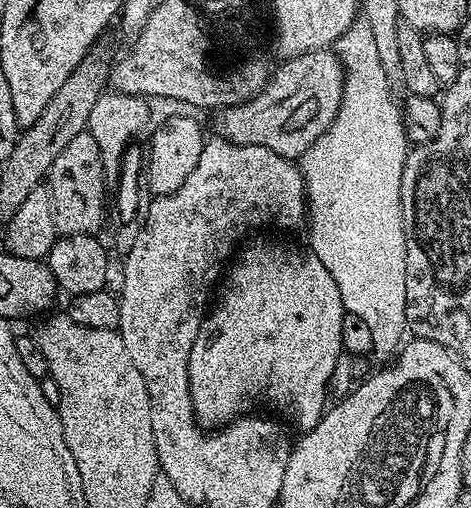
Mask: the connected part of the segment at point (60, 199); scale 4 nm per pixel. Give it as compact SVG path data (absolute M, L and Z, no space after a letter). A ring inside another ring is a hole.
M81 131L68 146L60 152L60 157L52 161L48 176L50 200L54 210L54 224L59 236L64 235L98 235L102 222L106 219L106 174L100 161L100 148L90 132Z

